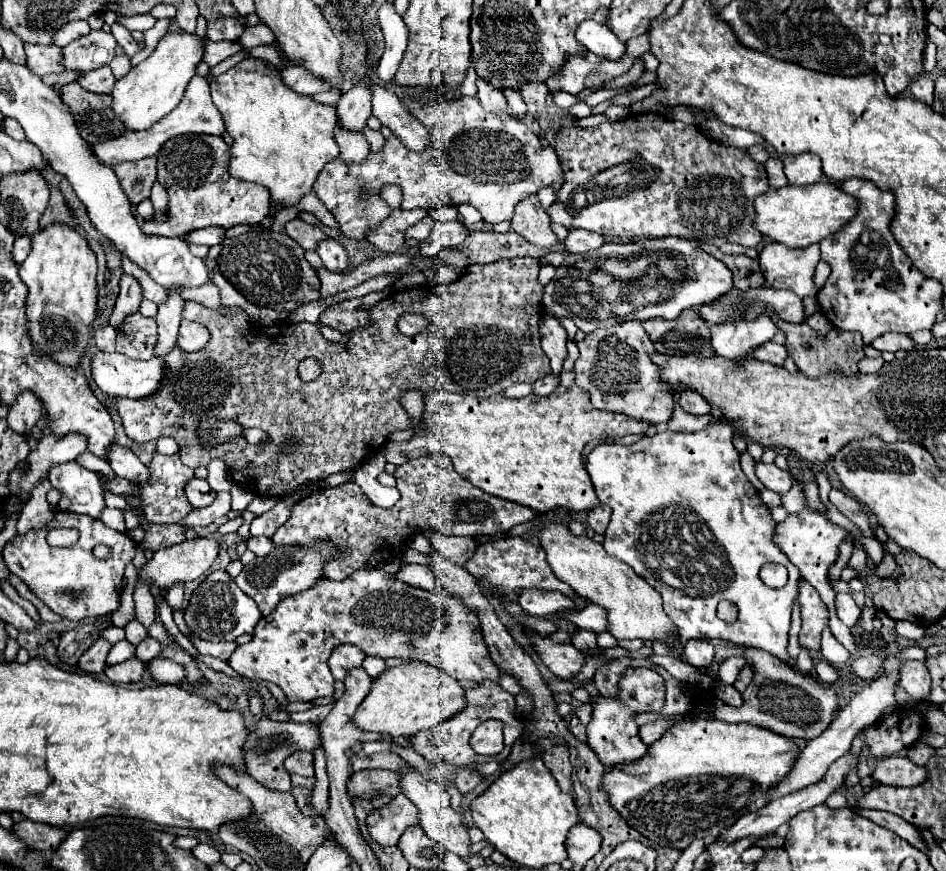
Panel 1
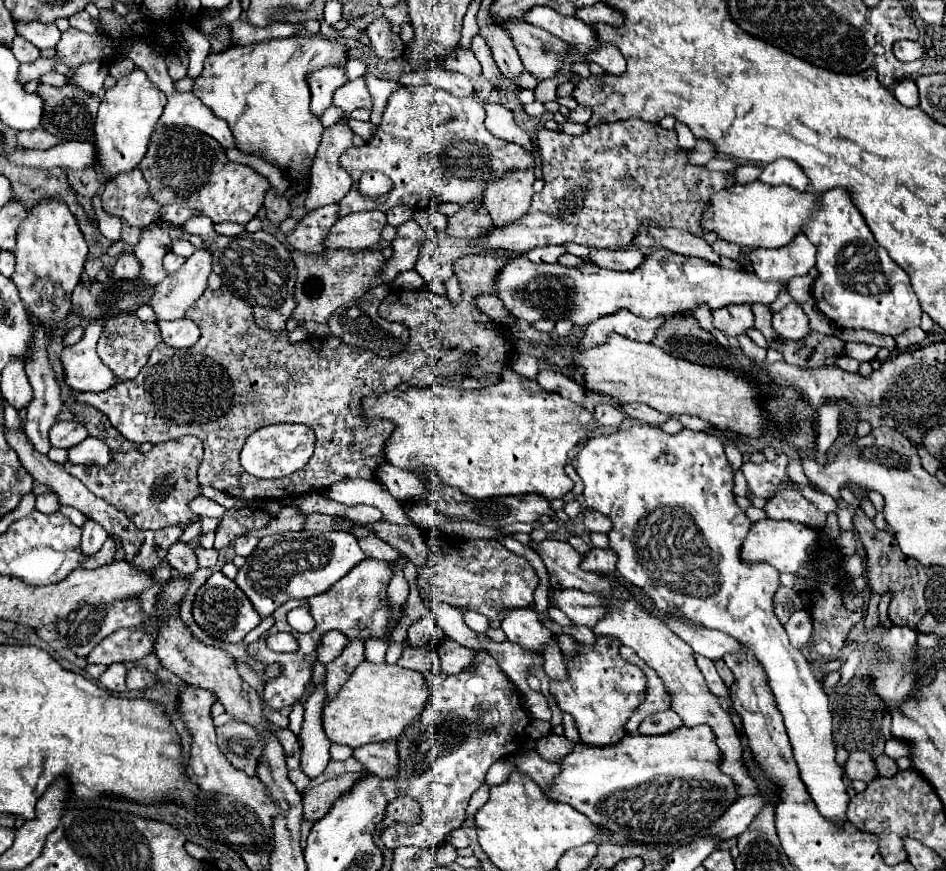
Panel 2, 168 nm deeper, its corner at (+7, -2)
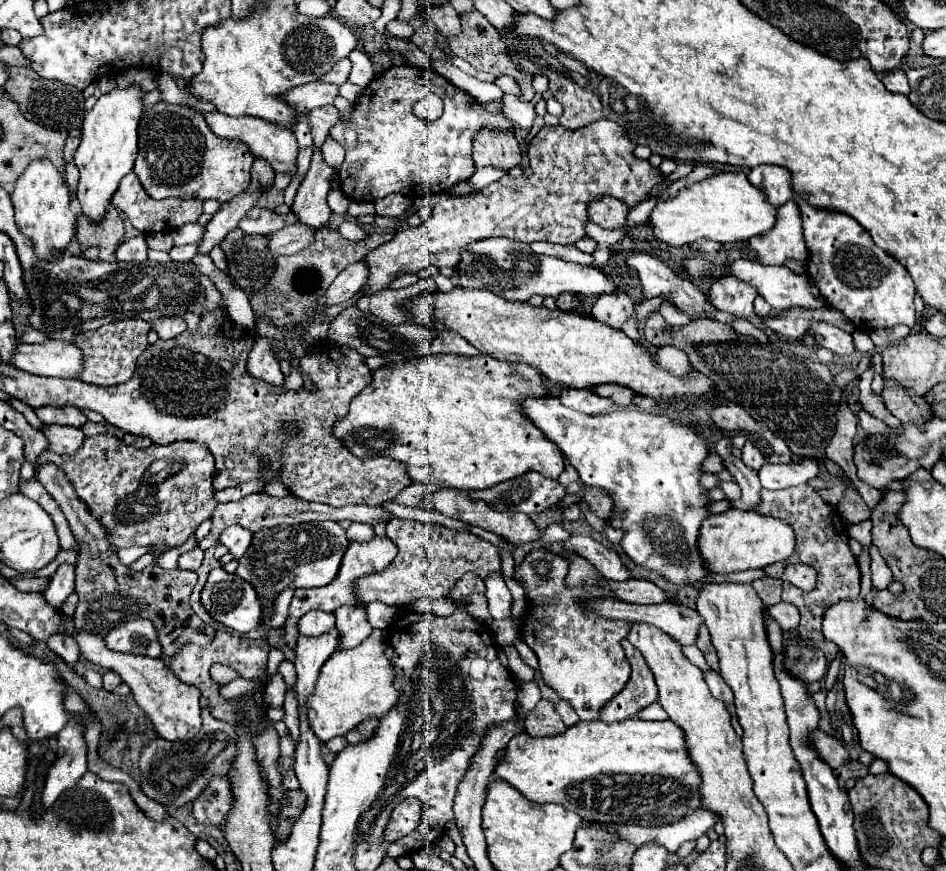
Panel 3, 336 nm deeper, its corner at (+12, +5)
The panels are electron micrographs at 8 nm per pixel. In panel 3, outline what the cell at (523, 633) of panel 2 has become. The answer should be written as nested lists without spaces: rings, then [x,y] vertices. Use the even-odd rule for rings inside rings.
[[[493,573],[491,577],[485,577],[485,597],[489,603],[489,613],[493,619],[507,619],[511,617],[511,591],[505,585],[505,579],[501,573]]]

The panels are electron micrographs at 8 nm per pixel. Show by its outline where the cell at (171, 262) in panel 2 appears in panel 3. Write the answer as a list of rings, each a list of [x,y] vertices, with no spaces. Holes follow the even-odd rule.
[[[191,243],[191,245],[183,245],[183,247],[173,247],[169,251],[171,259],[177,261],[177,263],[189,263],[195,255],[197,255],[197,243]]]

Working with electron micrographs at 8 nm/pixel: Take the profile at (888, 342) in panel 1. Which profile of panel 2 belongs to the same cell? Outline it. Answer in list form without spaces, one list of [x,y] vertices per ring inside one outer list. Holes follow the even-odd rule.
[[[846,342],[846,354],[856,358],[856,360],[872,360],[878,354],[878,346],[866,344],[866,342]]]

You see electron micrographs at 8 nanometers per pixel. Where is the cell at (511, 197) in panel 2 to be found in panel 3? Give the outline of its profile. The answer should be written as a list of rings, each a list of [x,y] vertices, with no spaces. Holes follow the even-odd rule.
[[[479,129],[475,135],[475,145],[473,145],[473,161],[477,167],[499,167],[499,169],[513,169],[521,165],[521,149],[515,139],[515,133],[511,129]]]

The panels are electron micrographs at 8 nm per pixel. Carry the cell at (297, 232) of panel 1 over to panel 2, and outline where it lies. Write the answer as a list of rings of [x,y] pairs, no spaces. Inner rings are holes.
[[[270,188],[266,198],[264,198],[264,208],[266,208],[266,220],[272,222],[274,226],[280,226],[286,218],[290,218],[290,204],[284,196],[276,196],[274,190]]]

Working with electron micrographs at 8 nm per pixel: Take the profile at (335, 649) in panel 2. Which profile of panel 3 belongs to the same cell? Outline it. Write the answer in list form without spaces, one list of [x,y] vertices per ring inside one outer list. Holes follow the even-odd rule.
[[[311,611],[311,613],[305,613],[299,623],[297,623],[297,629],[301,635],[309,635],[309,637],[317,637],[317,635],[323,635],[325,631],[331,631],[335,627],[335,617],[333,613],[323,613],[323,611]]]

